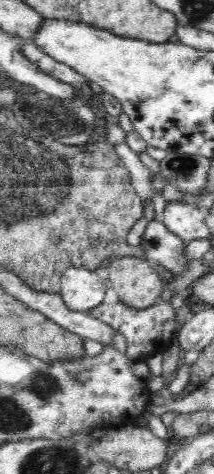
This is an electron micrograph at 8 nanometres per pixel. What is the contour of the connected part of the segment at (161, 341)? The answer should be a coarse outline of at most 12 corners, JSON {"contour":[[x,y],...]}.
{"contour":[[170,302],[101,303],[88,313],[126,339],[126,357],[160,357],[182,327]]}

